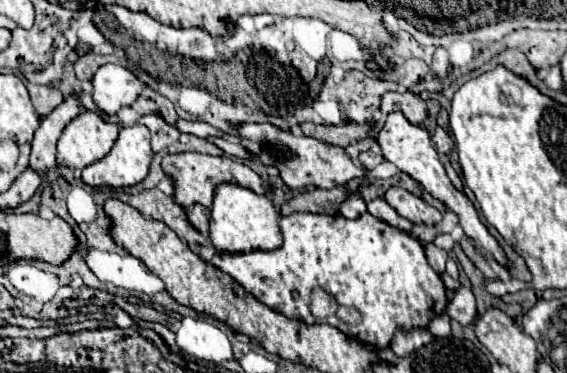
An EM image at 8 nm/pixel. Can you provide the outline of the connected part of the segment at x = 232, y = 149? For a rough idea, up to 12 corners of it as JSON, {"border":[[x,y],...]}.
{"border":[[210,136],[207,139],[222,149],[228,156],[245,159],[251,154],[235,136],[225,139]]}

